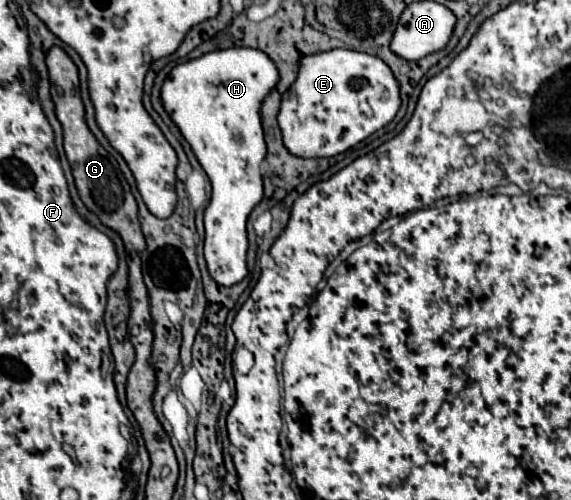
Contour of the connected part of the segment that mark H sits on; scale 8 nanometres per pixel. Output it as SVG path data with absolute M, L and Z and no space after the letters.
M232 47L176 65L162 85L164 109L192 145L212 183L212 199L204 211L204 257L212 279L226 287L240 283L248 275L246 221L264 197L260 165L266 157L266 141L260 109L278 81L278 67L264 51Z

